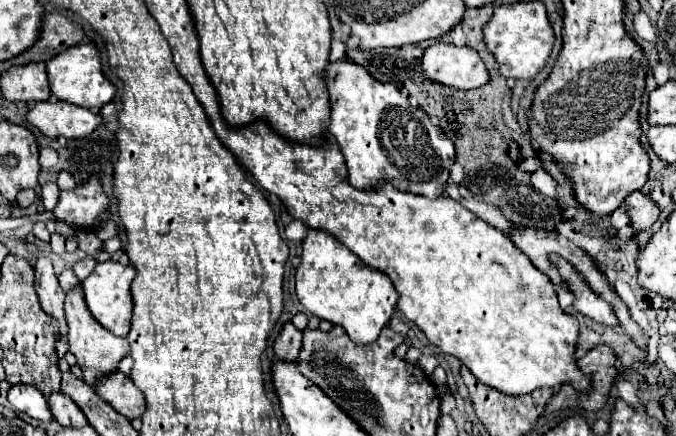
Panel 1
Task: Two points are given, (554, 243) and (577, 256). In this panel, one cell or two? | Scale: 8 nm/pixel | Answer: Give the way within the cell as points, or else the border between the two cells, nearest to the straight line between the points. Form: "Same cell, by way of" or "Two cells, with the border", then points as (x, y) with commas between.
Same cell, by way of (565, 252)

